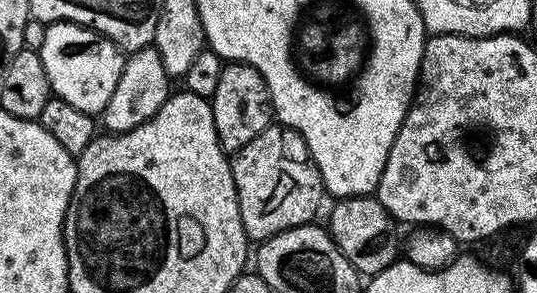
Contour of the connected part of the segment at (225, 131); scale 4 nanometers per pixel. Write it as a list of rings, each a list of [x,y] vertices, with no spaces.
[[[243,62],[224,65],[221,81],[217,83],[217,92],[213,92],[209,101],[219,143],[225,151],[234,152],[245,148],[245,144],[249,144],[249,140],[261,136],[261,132],[265,132],[265,128],[272,125],[273,111],[269,88],[265,84],[261,72],[257,72],[257,68],[247,66]]]

